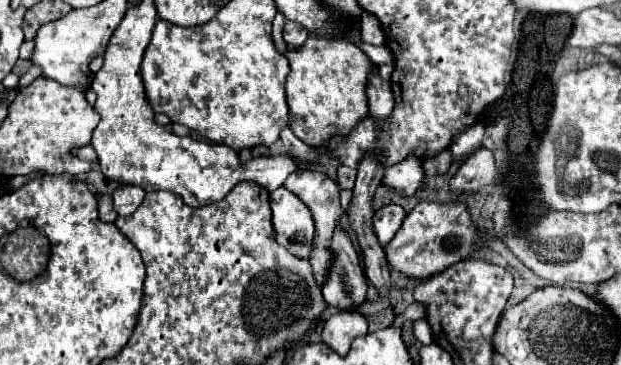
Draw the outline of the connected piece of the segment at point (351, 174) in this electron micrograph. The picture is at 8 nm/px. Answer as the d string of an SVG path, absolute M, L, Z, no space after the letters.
M339 166L337 169L337 181L342 189L353 190L356 176L356 169L347 168L347 166Z

